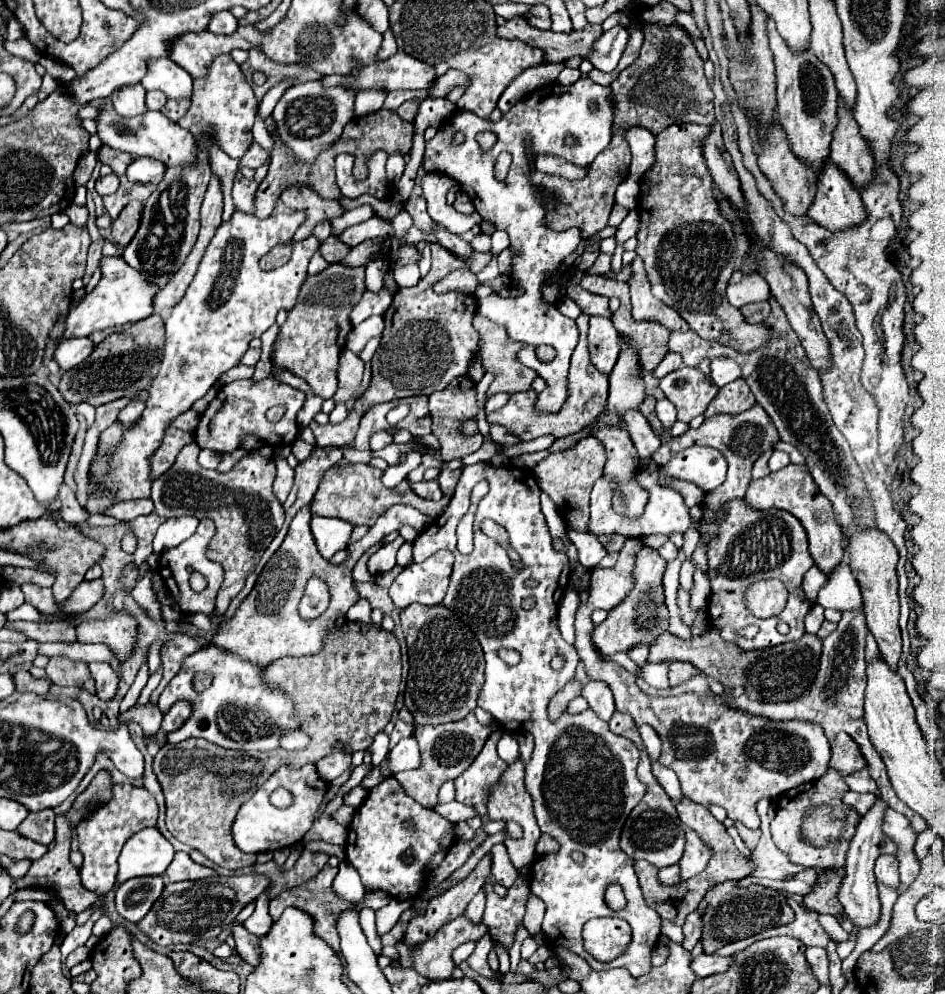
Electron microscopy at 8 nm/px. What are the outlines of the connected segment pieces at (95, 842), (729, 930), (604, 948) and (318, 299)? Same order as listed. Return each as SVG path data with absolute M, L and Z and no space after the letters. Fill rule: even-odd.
M115 785L111 799L107 803L103 803L99 809L95 809L93 813L89 813L75 827L77 839L79 839L79 851L83 853L83 865L79 869L83 887L97 895L109 893L115 885L117 857L119 857L125 841L139 829L155 827L155 823L157 823L157 803L145 787Z
M719 883L711 887L705 897L705 911L703 911L703 935L701 935L701 945L705 953L715 953L719 947L745 939L749 935L761 933L763 929L777 927L777 925L787 925L791 923L793 909L789 907L787 899L783 893L761 887L761 885L749 885L749 887L737 887L733 883Z
M591 919L583 927L585 951L597 961L613 961L631 941L631 927L623 919Z
M335 263L329 265L323 273L307 277L295 309L287 313L287 321L281 325L281 331L273 345L271 363L281 371L289 371L305 379L319 397L331 399L337 387L339 353L343 351L347 333L351 331L349 311L351 305L359 301L363 291L365 269L347 269L345 265Z

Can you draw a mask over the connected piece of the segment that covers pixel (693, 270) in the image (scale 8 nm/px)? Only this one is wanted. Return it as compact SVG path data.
M683 123L683 125L669 125L659 135L655 135L655 163L643 173L639 179L639 231L637 231L637 249L635 253L643 259L647 279L651 283L651 291L657 299L661 299L665 305L673 307L687 323L689 327L707 341L719 341L721 345L731 345L739 351L751 351L759 345L765 345L765 341L771 341L771 331L757 323L745 323L739 309L729 305L725 299L727 283L735 271L737 265L737 251L735 251L735 235L731 233L731 225L721 217L719 203L715 197L715 187L709 175L709 169L703 161L703 139L707 137L709 129L695 123Z

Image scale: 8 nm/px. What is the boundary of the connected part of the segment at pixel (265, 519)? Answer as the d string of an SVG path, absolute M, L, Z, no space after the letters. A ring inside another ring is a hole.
M195 443L185 445L177 455L175 465L161 477L153 479L151 499L159 517L171 519L181 515L205 515L215 521L217 531L211 543L207 545L205 555L225 569L225 581L217 595L217 613L223 613L231 597L241 591L247 575L255 569L263 551L281 529L285 511L273 493L273 459L267 459L257 451L251 451L247 457L239 459L239 463L231 471L219 473L203 469L197 463L197 455L199 447Z

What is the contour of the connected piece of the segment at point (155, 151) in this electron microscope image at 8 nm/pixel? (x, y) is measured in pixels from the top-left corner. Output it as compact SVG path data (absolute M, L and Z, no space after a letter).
M103 105L95 117L97 135L103 145L113 149L131 153L131 155L147 155L165 165L187 165L195 159L195 139L183 127L169 121L161 111L147 111L141 117L121 117L115 113L113 107Z

